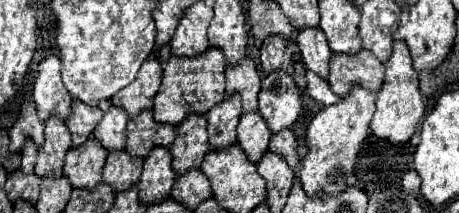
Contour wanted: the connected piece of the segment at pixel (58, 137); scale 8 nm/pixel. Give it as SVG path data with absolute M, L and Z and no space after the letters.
M50 116L46 122L46 138L42 146L38 148L38 162L36 162L36 174L38 176L62 176L64 166L64 154L70 148L72 138L70 130L58 116Z

